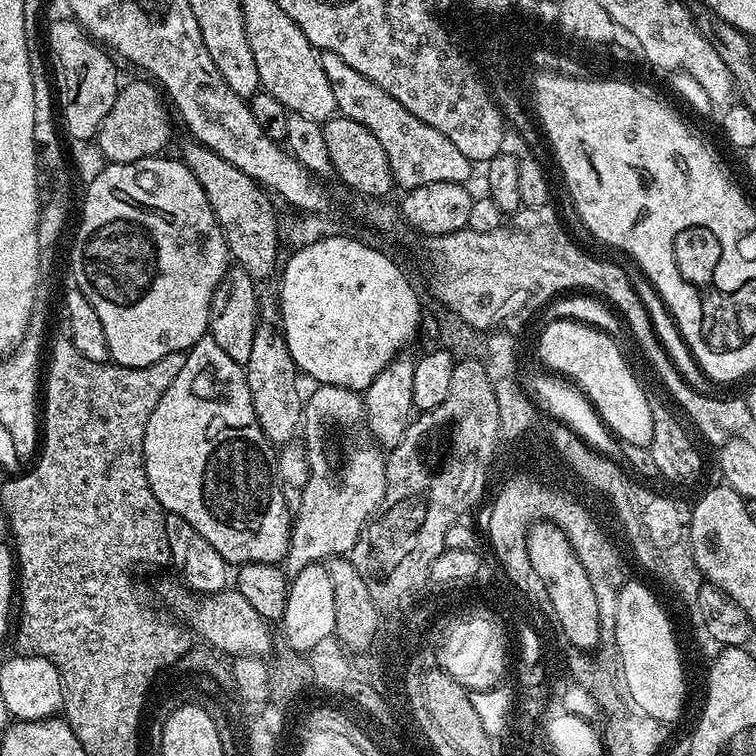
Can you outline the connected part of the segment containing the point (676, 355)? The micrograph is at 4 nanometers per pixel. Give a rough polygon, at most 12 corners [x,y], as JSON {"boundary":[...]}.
{"boundary":[[628,248],[618,263],[648,311],[656,337],[701,394],[728,388],[712,376],[680,328],[676,308]]}

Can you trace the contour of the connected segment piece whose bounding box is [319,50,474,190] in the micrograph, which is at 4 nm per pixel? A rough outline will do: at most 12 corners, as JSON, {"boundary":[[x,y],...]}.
{"boundary":[[319,58],[339,115],[378,138],[397,189],[468,182],[474,168],[382,86]]}

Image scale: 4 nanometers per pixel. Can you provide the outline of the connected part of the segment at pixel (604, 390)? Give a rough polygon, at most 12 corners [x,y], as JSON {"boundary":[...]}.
{"boundary":[[550,321],[534,352],[617,440],[648,448],[654,404],[607,331]]}

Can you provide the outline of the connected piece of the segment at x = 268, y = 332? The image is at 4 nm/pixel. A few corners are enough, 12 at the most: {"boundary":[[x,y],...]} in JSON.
{"boundary":[[261,319],[246,371],[269,445],[301,427],[296,363],[281,325]]}

